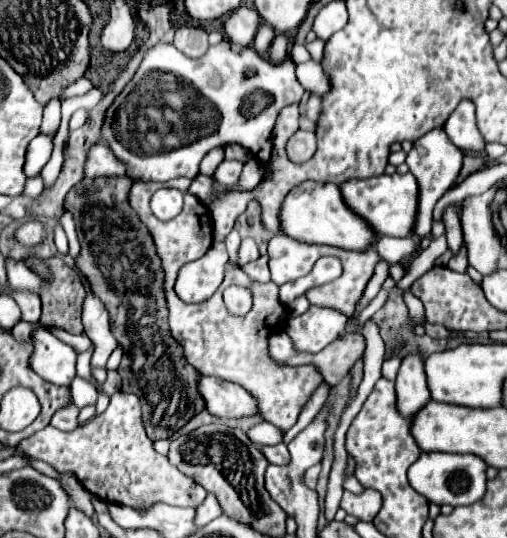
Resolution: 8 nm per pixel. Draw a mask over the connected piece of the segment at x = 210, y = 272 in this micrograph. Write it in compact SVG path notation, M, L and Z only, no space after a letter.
M215 242L203 258L189 262L181 268L175 284L175 292L193 294L191 302L201 302L211 298L223 282L225 264L227 264L225 244Z

